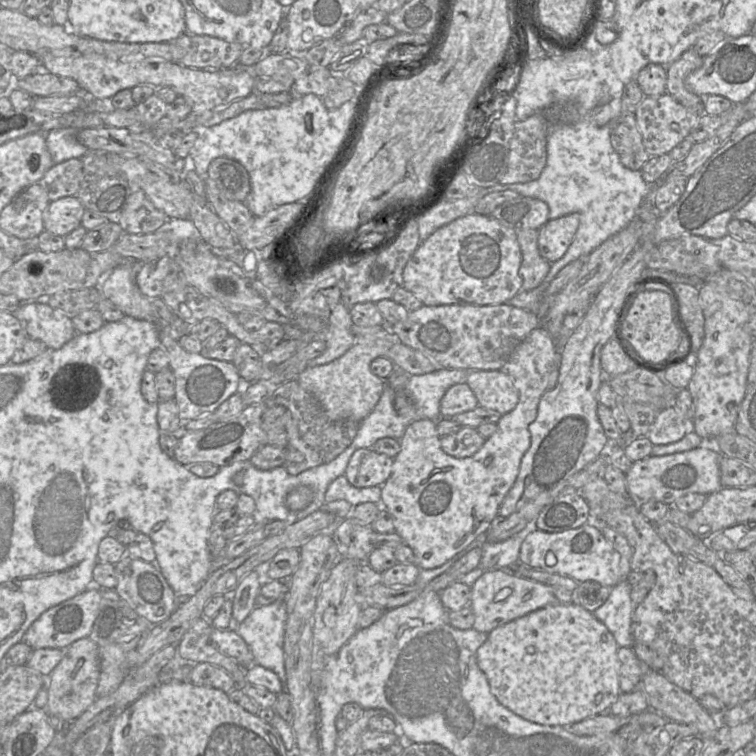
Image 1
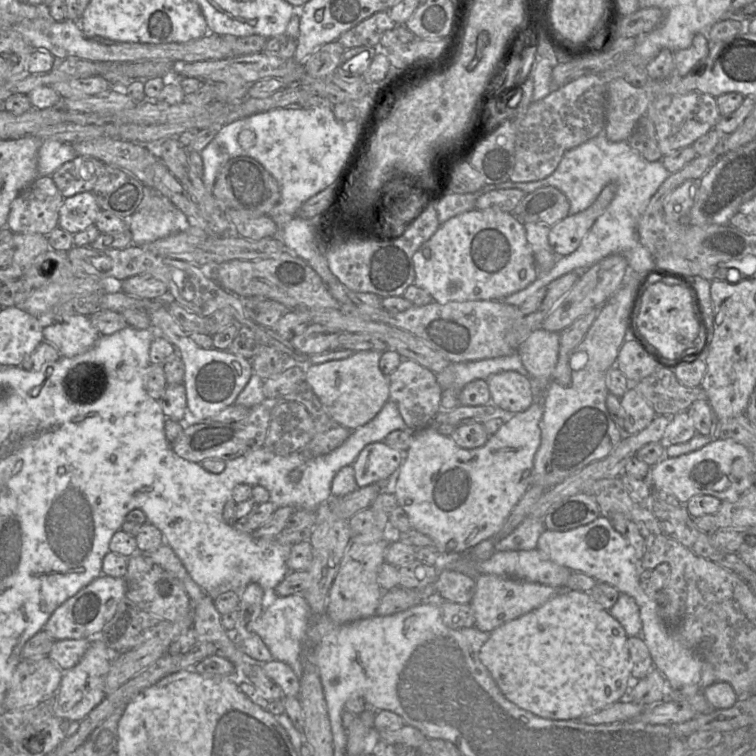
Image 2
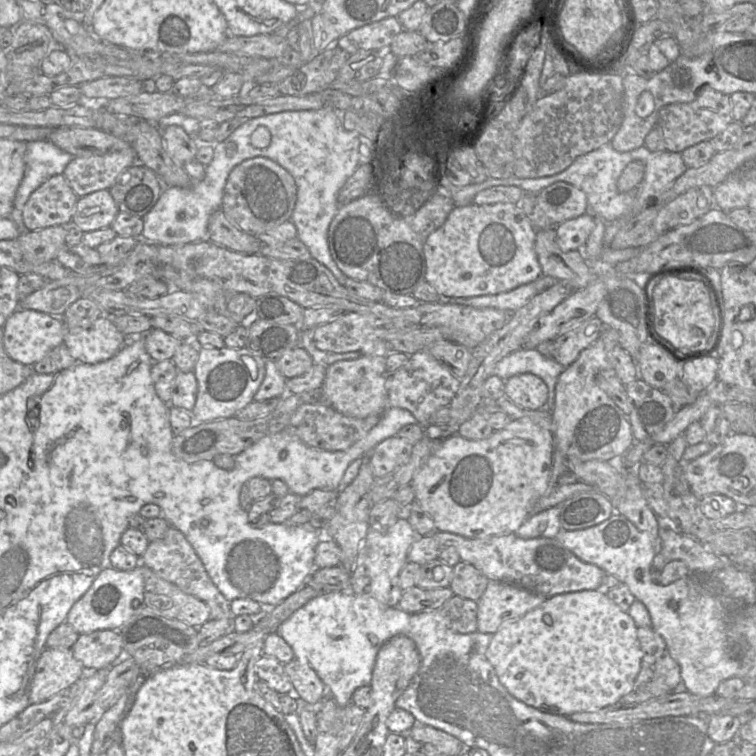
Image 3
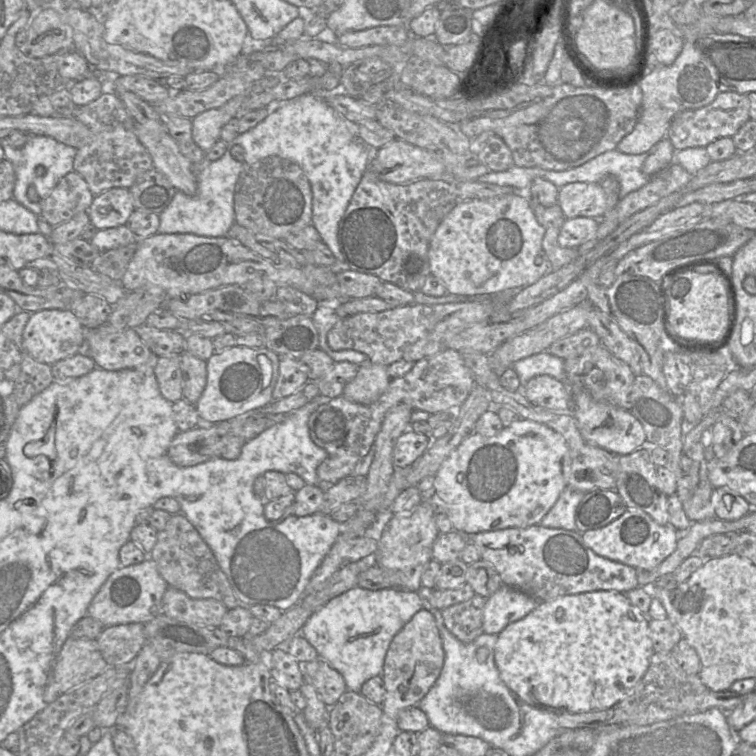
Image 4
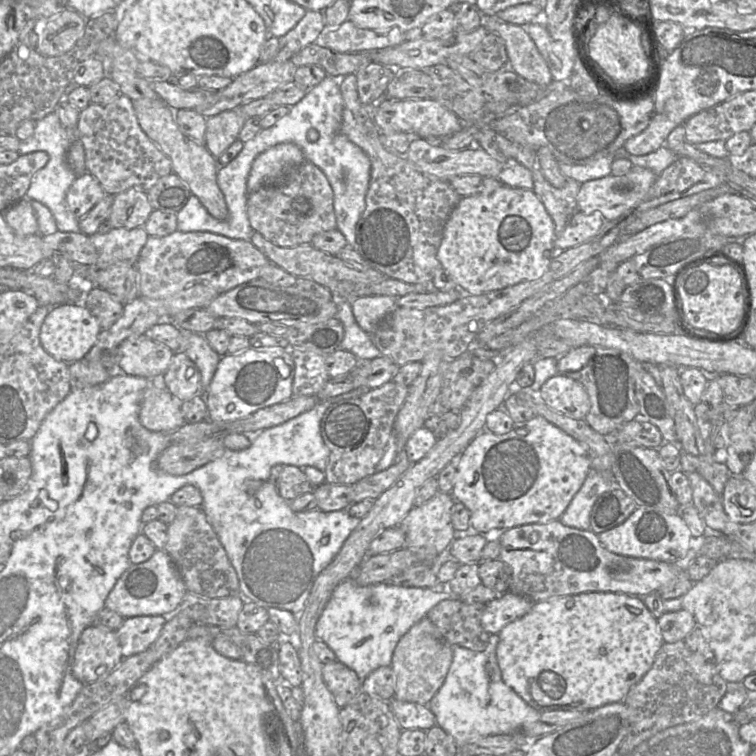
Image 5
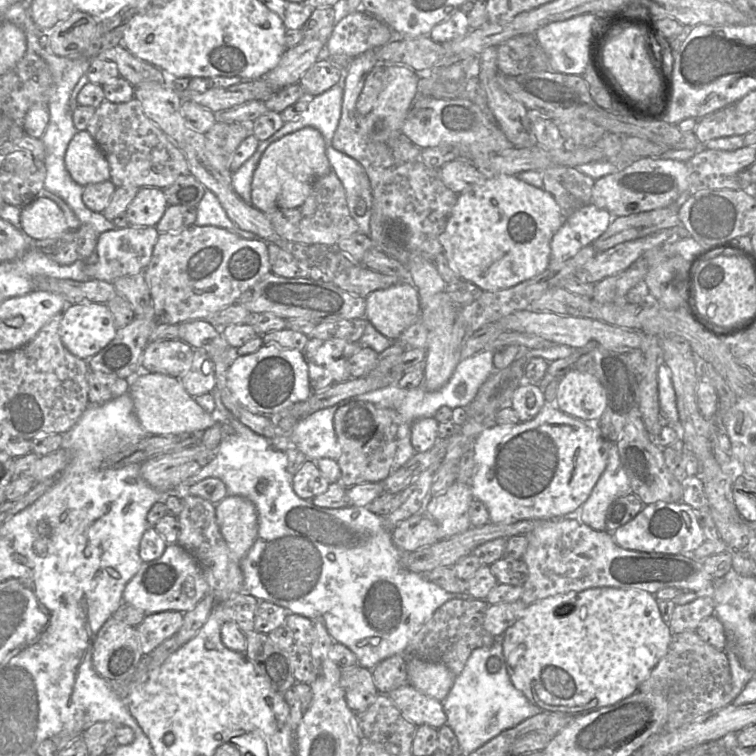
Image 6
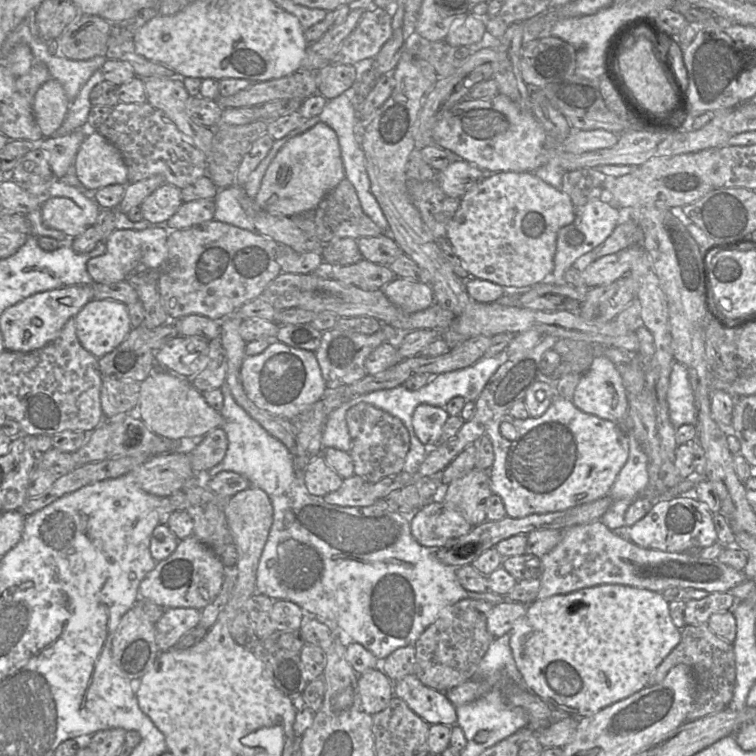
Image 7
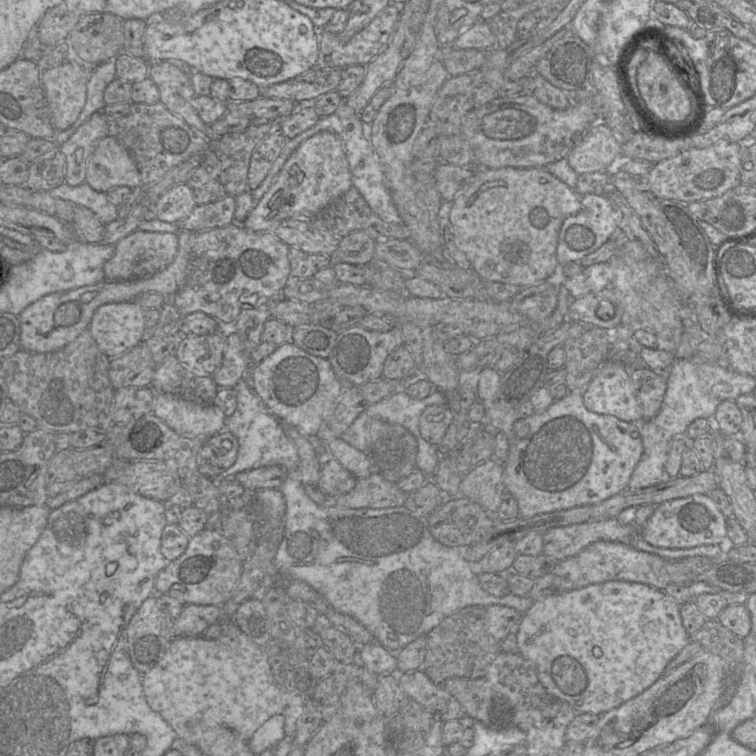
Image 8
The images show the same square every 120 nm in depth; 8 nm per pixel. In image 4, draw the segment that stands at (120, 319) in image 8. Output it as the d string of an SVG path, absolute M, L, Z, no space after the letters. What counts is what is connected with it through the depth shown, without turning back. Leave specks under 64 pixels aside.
M47 309L31 313L23 332L23 347L35 360L52 365L85 350L85 328L72 310Z

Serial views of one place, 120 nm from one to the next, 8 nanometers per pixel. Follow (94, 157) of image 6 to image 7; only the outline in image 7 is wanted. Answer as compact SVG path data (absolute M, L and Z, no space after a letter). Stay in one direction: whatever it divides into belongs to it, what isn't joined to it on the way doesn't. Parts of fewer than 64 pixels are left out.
M90 128L75 159L75 174L83 186L96 191L102 187L128 184L127 167L120 151L105 137Z

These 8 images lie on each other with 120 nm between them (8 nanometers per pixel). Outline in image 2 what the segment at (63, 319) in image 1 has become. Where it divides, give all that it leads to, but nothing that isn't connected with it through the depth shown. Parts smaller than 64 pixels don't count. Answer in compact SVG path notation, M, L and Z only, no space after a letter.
M51 310L38 316L43 338L59 351L61 357L74 357L91 349L100 337L85 315L71 315Z

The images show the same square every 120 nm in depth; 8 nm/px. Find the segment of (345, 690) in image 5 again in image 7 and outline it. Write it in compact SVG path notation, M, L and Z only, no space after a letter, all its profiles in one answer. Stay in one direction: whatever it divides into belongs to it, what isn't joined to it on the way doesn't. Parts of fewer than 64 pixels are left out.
M380 669L359 674L358 695L361 709L370 714L384 710L394 697L394 682Z

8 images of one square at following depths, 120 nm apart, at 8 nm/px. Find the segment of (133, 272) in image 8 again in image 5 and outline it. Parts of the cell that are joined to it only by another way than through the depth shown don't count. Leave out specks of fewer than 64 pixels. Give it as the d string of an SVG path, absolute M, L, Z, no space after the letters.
M112 228L106 233L95 233L91 241L98 252L96 266L106 269L120 261L137 261L149 235L144 228Z

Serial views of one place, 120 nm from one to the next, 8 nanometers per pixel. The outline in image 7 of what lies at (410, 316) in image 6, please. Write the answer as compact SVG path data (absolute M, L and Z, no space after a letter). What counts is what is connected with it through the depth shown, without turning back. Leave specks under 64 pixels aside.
M395 277L380 289L392 303L408 313L424 310L434 304L430 285L414 280Z

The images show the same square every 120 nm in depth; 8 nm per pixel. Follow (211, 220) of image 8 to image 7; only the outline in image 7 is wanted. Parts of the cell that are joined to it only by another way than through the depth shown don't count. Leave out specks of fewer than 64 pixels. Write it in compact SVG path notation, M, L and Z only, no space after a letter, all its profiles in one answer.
M200 199L186 202L167 220L168 229L181 230L213 220L214 199Z

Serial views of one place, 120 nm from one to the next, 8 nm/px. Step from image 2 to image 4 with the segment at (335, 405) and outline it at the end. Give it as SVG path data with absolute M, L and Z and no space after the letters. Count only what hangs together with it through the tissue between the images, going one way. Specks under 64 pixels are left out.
M367 359L360 364L356 376L344 386L342 396L358 404L372 404L386 392L390 380L385 366Z

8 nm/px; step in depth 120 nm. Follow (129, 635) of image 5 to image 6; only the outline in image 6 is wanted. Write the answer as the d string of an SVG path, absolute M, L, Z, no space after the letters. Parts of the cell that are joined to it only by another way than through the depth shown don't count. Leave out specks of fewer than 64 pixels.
M179 611L147 613L136 627L142 654L150 653L165 640L173 637L181 628L183 619L184 613Z

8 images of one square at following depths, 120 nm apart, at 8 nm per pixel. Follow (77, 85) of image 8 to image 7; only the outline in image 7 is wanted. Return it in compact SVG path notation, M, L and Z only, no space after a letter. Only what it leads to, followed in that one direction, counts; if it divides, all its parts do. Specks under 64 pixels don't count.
M53 78L37 90L32 109L43 137L52 136L61 127L70 103L62 85Z

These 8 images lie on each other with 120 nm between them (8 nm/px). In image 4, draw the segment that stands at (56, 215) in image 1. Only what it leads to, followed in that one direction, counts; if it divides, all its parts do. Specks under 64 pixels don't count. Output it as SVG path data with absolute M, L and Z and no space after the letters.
M112 188L95 195L87 213L91 224L100 230L126 225L134 211L129 189Z

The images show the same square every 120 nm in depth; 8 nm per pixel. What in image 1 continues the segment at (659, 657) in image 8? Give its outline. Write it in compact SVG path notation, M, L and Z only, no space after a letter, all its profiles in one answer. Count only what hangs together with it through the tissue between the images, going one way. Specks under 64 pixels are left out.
M574 603L569 605L550 605L493 629L488 634L487 640L477 650L477 664L488 679L491 692L503 706L513 713L541 725L569 726L603 713L617 701L621 694L619 688L620 661L617 654L618 649L619 647L611 632L592 612Z

